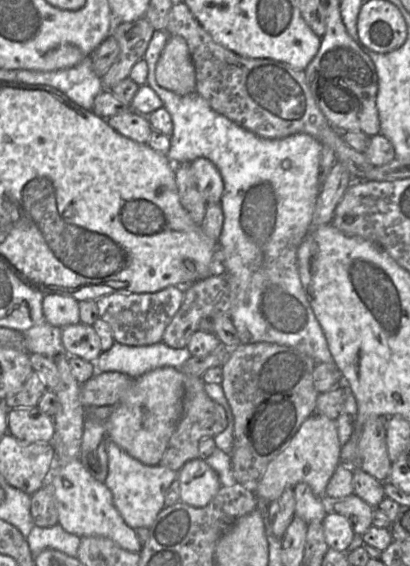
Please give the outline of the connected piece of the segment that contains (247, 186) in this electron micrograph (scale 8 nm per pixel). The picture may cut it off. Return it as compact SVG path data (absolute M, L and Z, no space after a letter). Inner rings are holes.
M155 30L153 32L152 38L150 39L146 52L143 56L143 59L146 61L148 67L146 84L150 86L158 95L158 97L162 100L163 107L171 116L172 134L170 135L170 147L168 152L166 153L168 159L174 164L182 164L190 163L191 161L200 157L207 158L217 167L222 177L224 191L220 200L220 204L222 207L224 220L221 235L219 237L219 271L225 271L228 275L229 285L231 288L230 319L237 330L241 344L269 342L278 345L289 346L305 353L316 363L333 363L333 358L329 351L326 338L303 290L297 268L297 249L302 240L308 234L308 229L312 221L316 201L321 190L322 182L320 181L320 156L322 144L314 137L305 133L292 134L290 136L279 139L262 138L250 131L245 130L244 128L229 120L227 117L214 111L207 103L207 101L196 91L186 95L178 95L159 86L155 78L155 67L158 58L168 40L168 37L169 35L165 30Z

